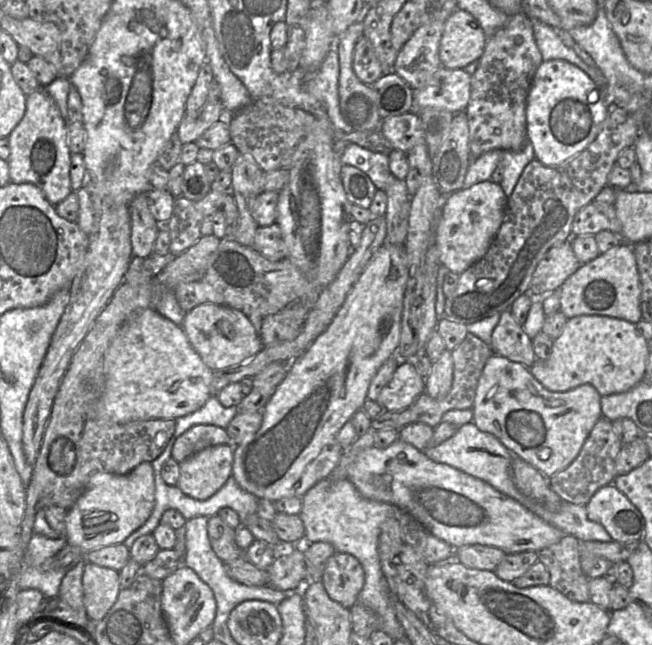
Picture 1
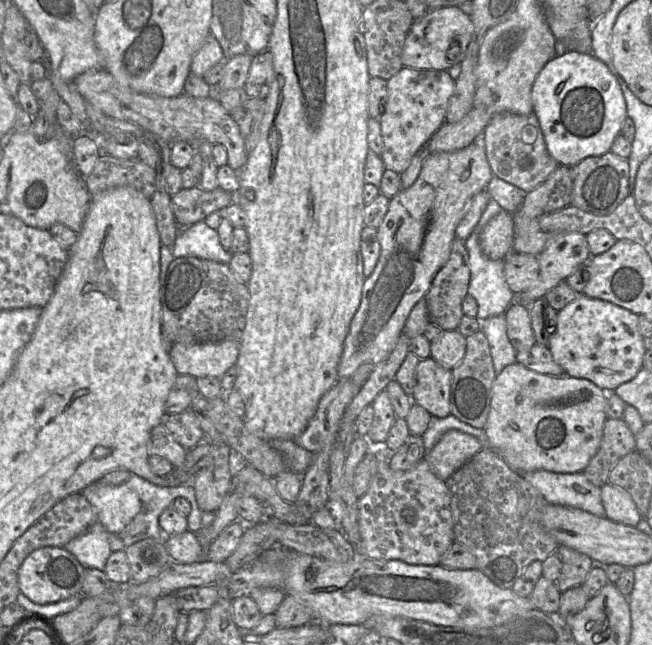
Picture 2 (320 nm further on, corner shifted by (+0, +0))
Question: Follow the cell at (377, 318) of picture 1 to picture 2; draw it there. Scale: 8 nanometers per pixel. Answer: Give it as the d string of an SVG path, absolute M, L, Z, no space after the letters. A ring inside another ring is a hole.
M481 140L453 152L431 153L423 162L416 181L390 199L388 211L377 228L381 245L379 260L373 273L364 281L360 306L344 341L338 365L339 379L366 382L370 374L394 349L413 307L423 298L438 271L446 264L456 238L456 228L470 206L470 200L486 188L493 177Z

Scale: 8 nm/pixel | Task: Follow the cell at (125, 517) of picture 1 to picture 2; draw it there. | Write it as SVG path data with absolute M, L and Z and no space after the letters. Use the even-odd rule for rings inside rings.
M43 547L31 552L18 571L20 593L32 602L44 605L55 603L78 593L84 578L84 567L65 548Z

